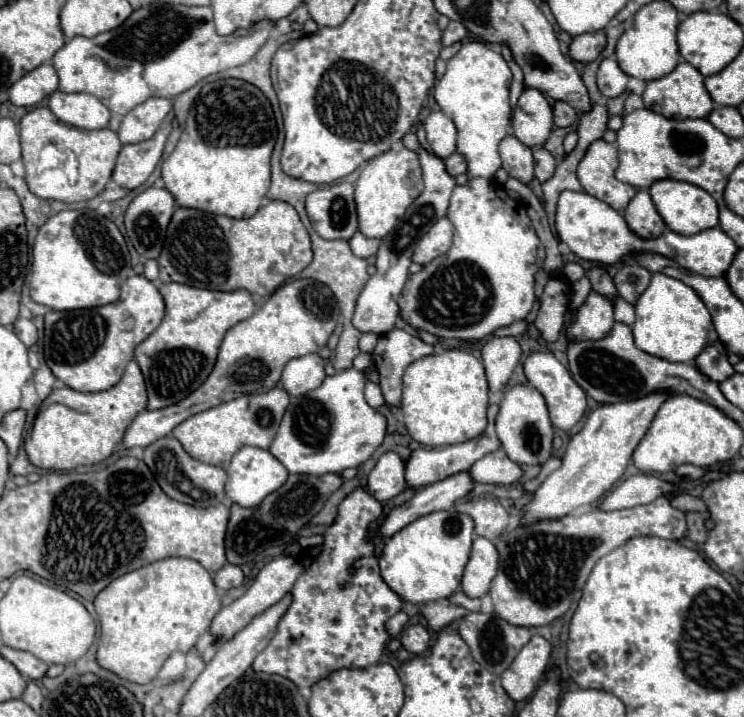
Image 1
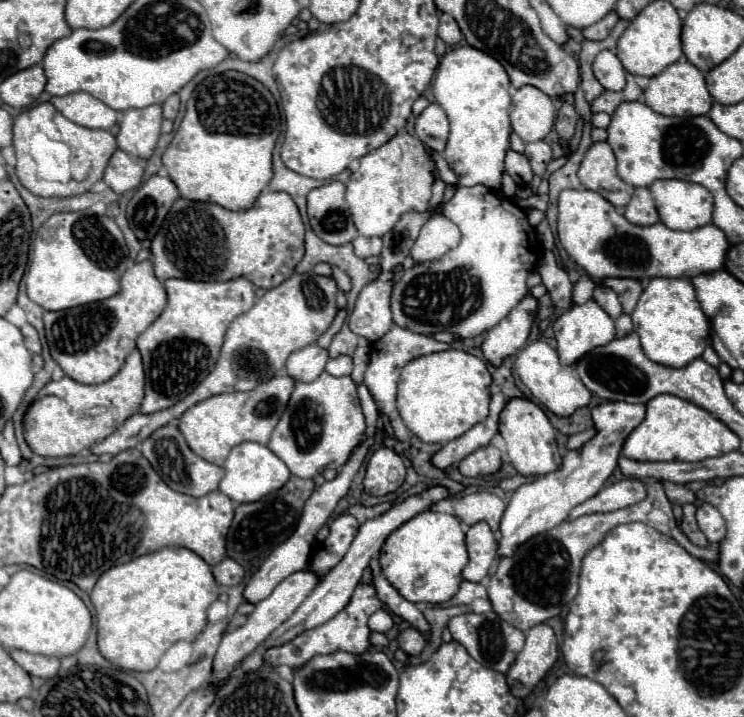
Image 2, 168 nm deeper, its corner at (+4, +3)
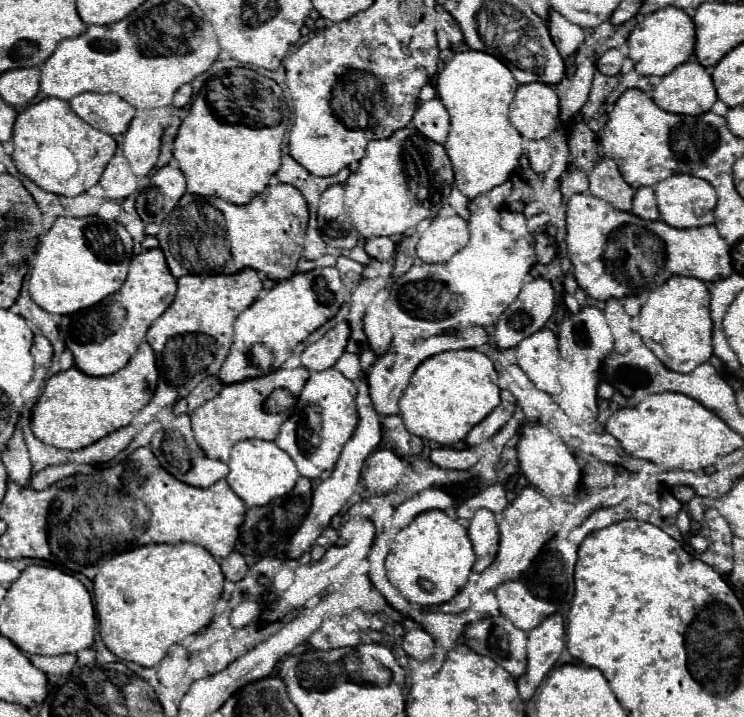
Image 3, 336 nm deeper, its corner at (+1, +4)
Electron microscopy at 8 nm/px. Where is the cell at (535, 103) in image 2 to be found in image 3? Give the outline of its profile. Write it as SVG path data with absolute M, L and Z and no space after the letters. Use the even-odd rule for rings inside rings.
M524 83L518 85L510 105L510 123L526 139L548 139L560 115L560 99L550 85Z

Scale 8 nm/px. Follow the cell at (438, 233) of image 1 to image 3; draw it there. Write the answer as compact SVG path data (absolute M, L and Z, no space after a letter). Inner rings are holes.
M460 215L436 217L420 233L418 257L422 261L448 261L468 243L468 221Z

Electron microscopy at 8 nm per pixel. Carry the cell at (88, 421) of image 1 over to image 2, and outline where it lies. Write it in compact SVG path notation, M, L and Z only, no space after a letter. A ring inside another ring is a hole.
M133 350L123 368L107 382L87 386L63 376L59 382L49 382L25 414L25 442L39 456L75 456L85 448L107 438L129 416L139 412L143 402L143 364L139 350Z

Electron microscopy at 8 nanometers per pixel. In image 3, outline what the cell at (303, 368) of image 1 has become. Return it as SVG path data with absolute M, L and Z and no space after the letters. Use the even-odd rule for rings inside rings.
M346 321L338 323L334 329L324 333L316 343L308 345L306 351L300 355L302 367L306 367L308 371L324 371L334 367L346 349L348 333L350 329Z

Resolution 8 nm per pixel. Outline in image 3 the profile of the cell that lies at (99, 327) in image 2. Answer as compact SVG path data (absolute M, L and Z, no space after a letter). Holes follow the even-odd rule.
M156 247L136 255L130 263L130 273L122 289L110 297L118 309L116 313L110 313L110 317L100 313L100 323L96 321L100 329L96 329L92 319L86 321L86 309L60 317L58 331L64 347L74 355L74 365L82 373L96 377L106 377L120 371L124 365L128 365L128 361L136 353L138 343L144 341L146 329L152 325L152 321L156 321L170 307L174 295L176 295L176 279L170 275L166 267L162 249Z

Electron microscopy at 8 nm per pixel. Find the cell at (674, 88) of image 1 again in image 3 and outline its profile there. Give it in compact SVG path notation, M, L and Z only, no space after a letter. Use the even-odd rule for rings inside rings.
M684 61L660 79L652 91L652 99L670 113L702 115L714 105L716 87L700 63Z

